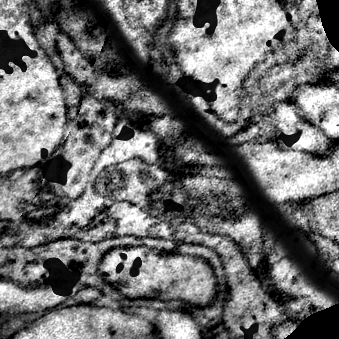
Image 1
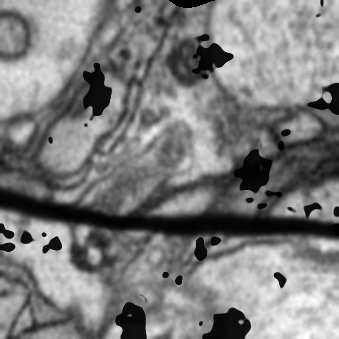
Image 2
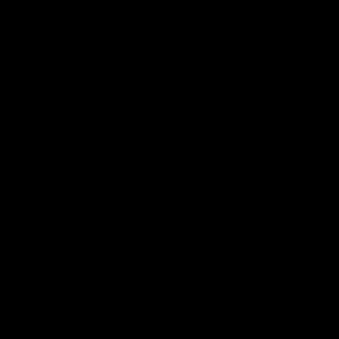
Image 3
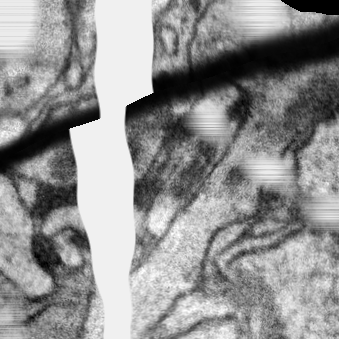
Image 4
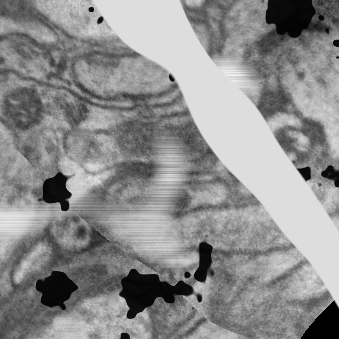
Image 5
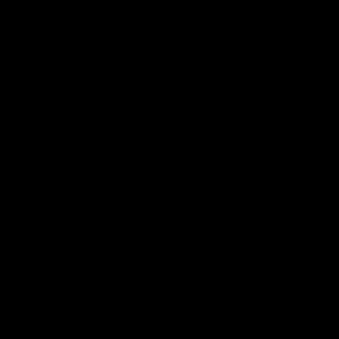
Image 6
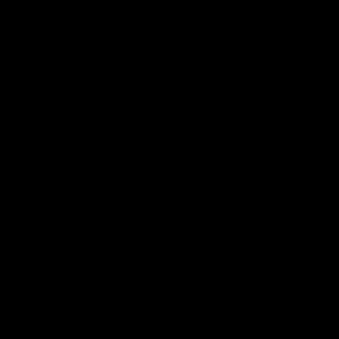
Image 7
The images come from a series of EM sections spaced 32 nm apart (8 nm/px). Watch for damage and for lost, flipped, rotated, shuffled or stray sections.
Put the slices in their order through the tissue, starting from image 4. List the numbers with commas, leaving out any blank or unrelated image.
4, 1, 5, 2

